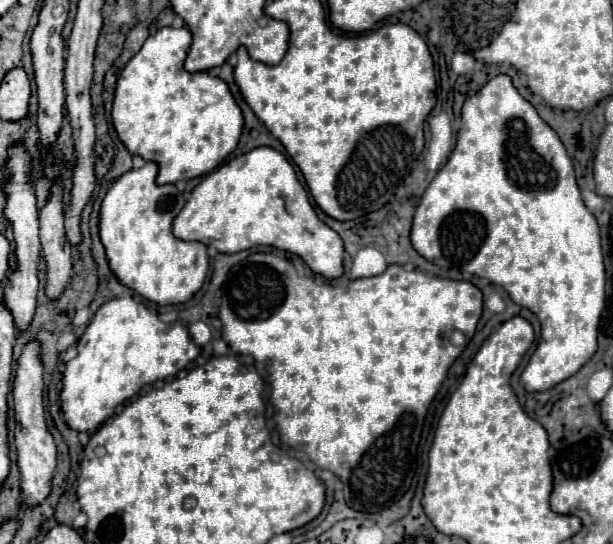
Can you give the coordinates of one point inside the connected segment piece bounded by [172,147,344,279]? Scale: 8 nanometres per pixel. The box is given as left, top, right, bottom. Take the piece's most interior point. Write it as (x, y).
(255, 199)

